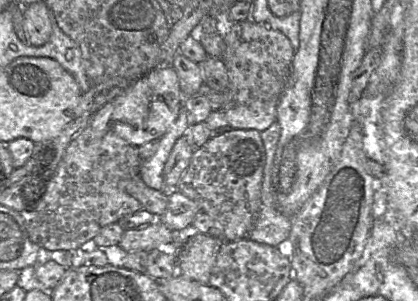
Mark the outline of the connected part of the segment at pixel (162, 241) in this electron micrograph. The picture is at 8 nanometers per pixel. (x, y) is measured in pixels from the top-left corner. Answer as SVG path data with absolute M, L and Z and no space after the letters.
M156 219L144 229L125 230L119 246L126 252L153 249L168 250L174 243L174 231Z

